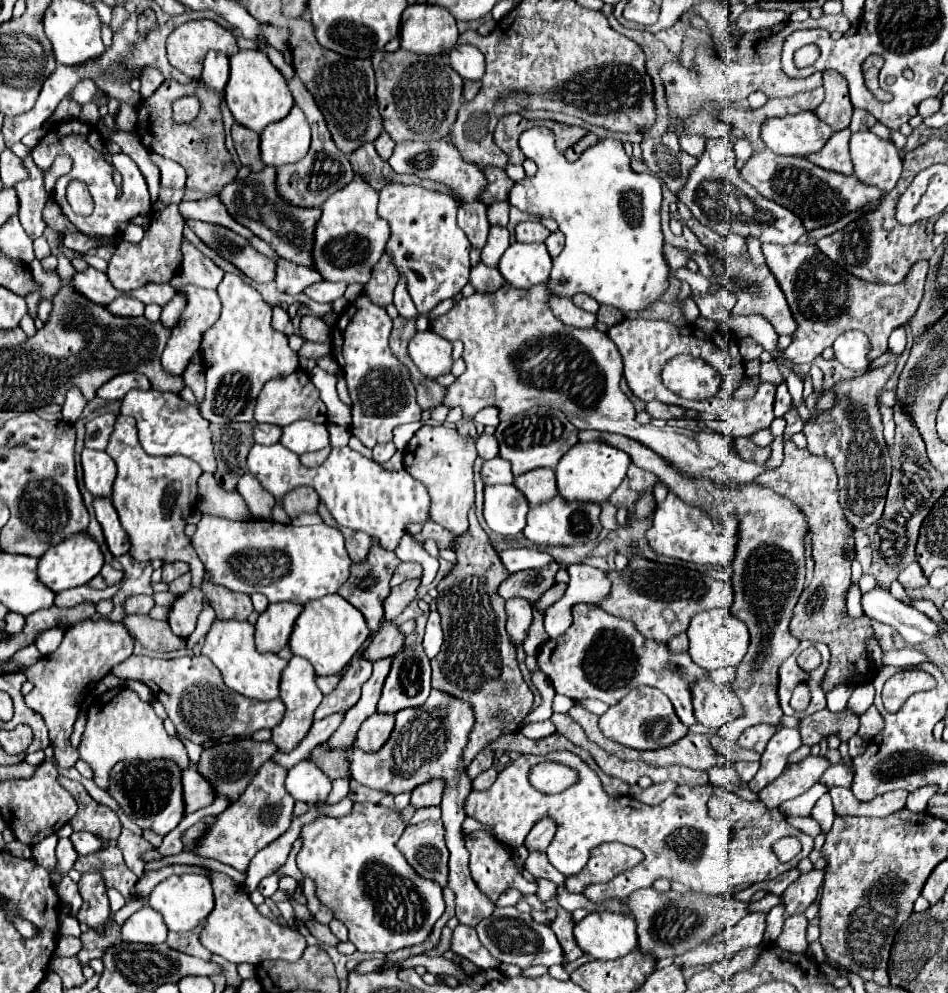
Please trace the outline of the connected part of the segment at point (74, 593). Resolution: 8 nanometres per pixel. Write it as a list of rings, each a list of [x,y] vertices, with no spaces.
[[[79,586],[79,588],[71,588],[71,590],[57,592],[53,604],[55,606],[61,606],[61,608],[67,608],[67,606],[77,606],[77,604],[81,604],[85,600],[99,602],[103,598],[113,598],[117,590],[119,590],[119,586],[107,586],[105,590],[93,590],[89,586]]]

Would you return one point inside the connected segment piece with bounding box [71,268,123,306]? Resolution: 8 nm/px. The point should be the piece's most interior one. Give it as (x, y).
(95, 285)

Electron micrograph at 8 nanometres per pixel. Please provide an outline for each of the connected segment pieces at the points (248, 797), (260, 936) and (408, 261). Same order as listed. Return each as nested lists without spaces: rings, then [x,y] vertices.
[[[267,760],[261,766],[259,774],[251,780],[247,790],[241,794],[241,798],[233,802],[231,806],[227,806],[227,810],[223,810],[217,816],[217,822],[209,826],[209,832],[205,834],[205,838],[197,844],[193,852],[199,856],[215,858],[237,870],[247,870],[251,858],[261,848],[265,848],[275,838],[279,838],[291,824],[295,800],[285,790],[285,776],[287,776],[287,770],[281,764],[277,764],[275,760]]]
[[[221,872],[211,874],[213,884],[213,896],[215,896],[215,908],[205,920],[203,932],[201,932],[201,944],[213,952],[223,956],[229,962],[249,962],[249,964],[261,964],[263,960],[287,960],[297,962],[301,958],[303,950],[307,948],[305,938],[289,926],[281,926],[271,922],[269,918],[261,916],[257,908],[251,904],[249,896],[239,888],[229,876]]]
[[[391,182],[389,186],[383,186],[379,192],[379,216],[385,218],[391,226],[391,236],[385,244],[385,252],[393,258],[393,266],[397,266],[399,276],[407,280],[407,292],[421,314],[429,314],[429,310],[435,304],[459,294],[461,288],[469,282],[471,242],[467,240],[465,232],[457,226],[457,208],[459,202],[451,194],[427,190],[417,184]]]

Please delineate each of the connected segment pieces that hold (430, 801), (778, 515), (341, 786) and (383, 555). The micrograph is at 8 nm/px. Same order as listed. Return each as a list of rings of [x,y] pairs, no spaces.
[[[429,780],[429,782],[417,786],[411,792],[411,804],[415,808],[439,806],[441,798],[443,798],[443,788],[445,788],[445,782],[441,782],[441,780]]]
[[[585,430],[579,432],[581,442],[605,442],[609,446],[615,446],[629,454],[631,462],[639,468],[645,468],[659,476],[677,496],[681,496],[685,502],[705,510],[713,520],[719,520],[721,514],[737,514],[739,518],[739,538],[743,538],[743,550],[737,550],[737,560],[733,560],[733,592],[735,600],[731,606],[733,616],[737,616],[751,634],[751,644],[737,666],[737,676],[729,684],[729,688],[737,694],[737,698],[743,704],[743,716],[739,720],[733,720],[719,728],[719,736],[727,740],[737,740],[741,732],[755,724],[773,724],[779,726],[779,718],[783,716],[783,710],[779,706],[777,686],[779,686],[779,666],[797,650],[799,640],[789,634],[789,620],[793,614],[793,608],[803,592],[805,582],[805,560],[803,560],[803,538],[807,534],[807,522],[801,514],[801,510],[785,500],[783,496],[775,494],[773,490],[755,486],[749,482],[747,486],[735,488],[735,490],[717,490],[707,480],[691,480],[681,476],[675,468],[671,468],[661,456],[657,456],[647,446],[641,446],[639,442],[617,436],[617,434],[601,434],[597,430]]]
[[[333,780],[333,790],[329,792],[329,798],[325,798],[323,804],[331,806],[331,804],[337,804],[341,802],[349,792],[349,782],[347,780]]]
[[[373,540],[373,548],[369,552],[369,558],[363,562],[363,564],[353,564],[351,566],[351,576],[349,580],[339,588],[339,594],[349,602],[353,604],[363,616],[365,616],[365,622],[371,630],[371,636],[375,632],[375,628],[379,628],[381,620],[383,620],[383,602],[385,598],[391,594],[391,586],[389,586],[389,580],[393,576],[393,570],[395,566],[399,564],[399,558],[395,556],[395,552],[389,552],[389,550],[383,550],[381,546],[377,546],[377,542]]]

